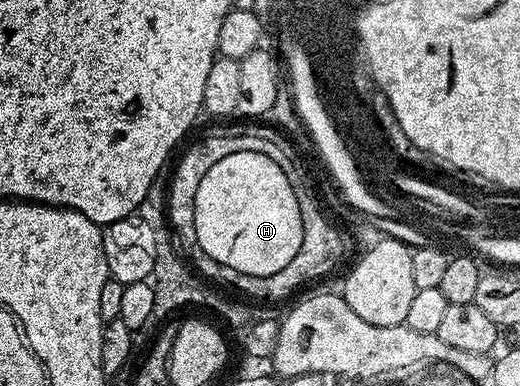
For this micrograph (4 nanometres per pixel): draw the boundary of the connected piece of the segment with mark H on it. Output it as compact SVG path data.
M241 153L241 157L221 161L221 165L217 165L217 169L205 177L201 193L197 193L197 233L201 233L201 246L205 245L205 249L217 257L217 261L237 265L237 269L245 269L245 273L273 273L273 269L281 269L281 265L293 257L297 241L303 240L301 208L288 177L281 177L281 173L277 173L277 168L265 157Z

